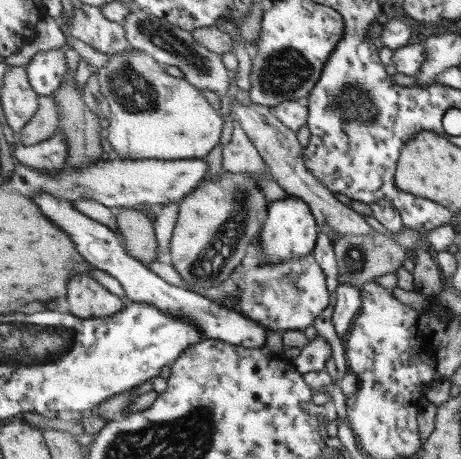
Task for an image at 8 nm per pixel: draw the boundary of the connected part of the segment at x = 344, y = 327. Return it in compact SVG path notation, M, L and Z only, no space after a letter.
M348 282L340 284L336 291L336 298L332 323L338 337L344 343L350 331L352 319L356 317L356 313L360 311L360 305L362 305L360 287L356 284L348 284Z

